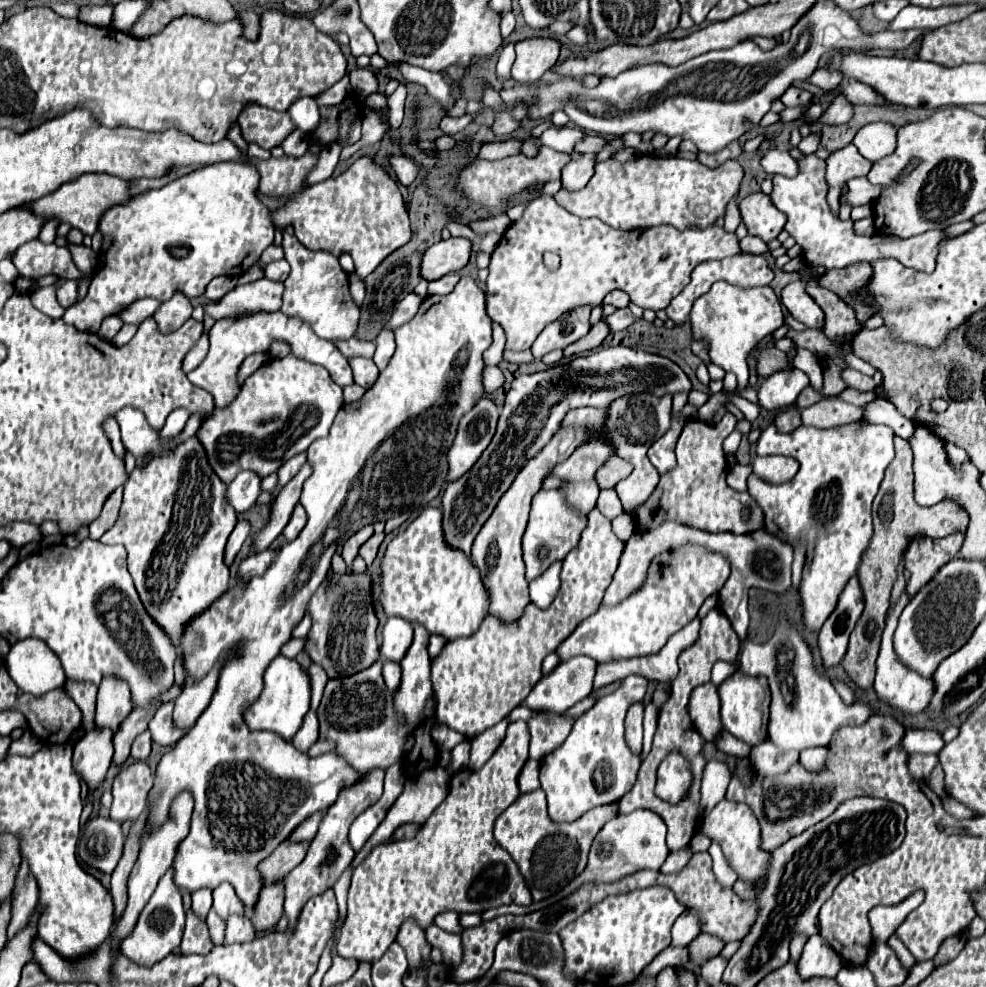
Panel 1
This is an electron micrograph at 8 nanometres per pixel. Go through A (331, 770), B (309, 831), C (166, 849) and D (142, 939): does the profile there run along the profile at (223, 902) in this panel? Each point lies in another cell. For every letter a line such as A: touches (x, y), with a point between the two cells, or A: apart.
A: touches (234, 891)
B: apart
C: apart
D: apart

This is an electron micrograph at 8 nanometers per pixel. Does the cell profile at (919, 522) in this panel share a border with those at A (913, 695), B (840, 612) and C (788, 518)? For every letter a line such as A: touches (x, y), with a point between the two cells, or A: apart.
A: touches (879, 649)
B: touches (857, 619)
C: touches (872, 504)

